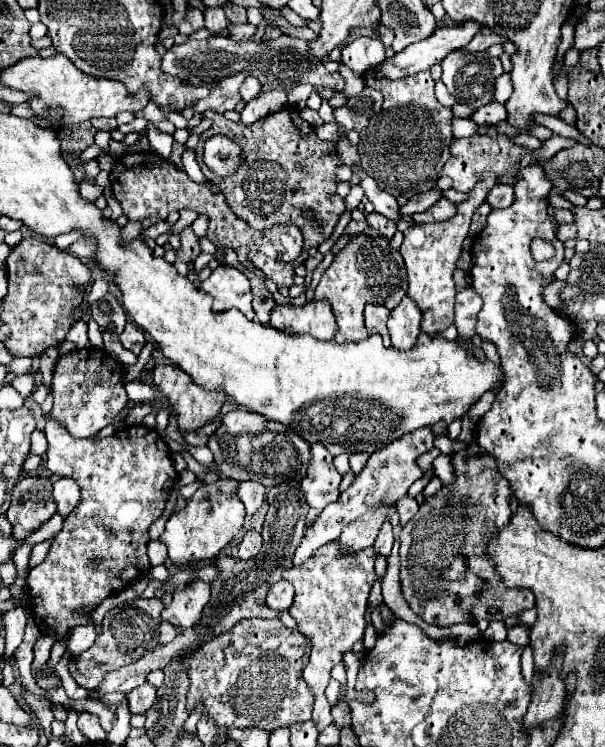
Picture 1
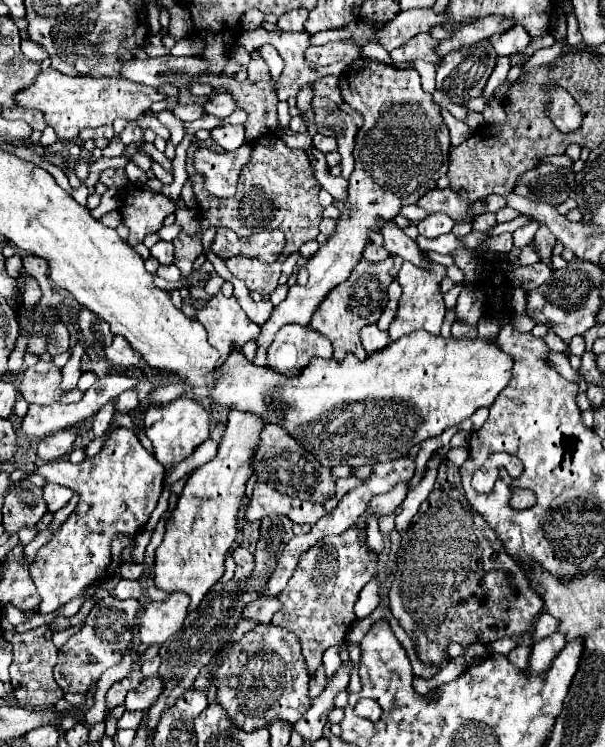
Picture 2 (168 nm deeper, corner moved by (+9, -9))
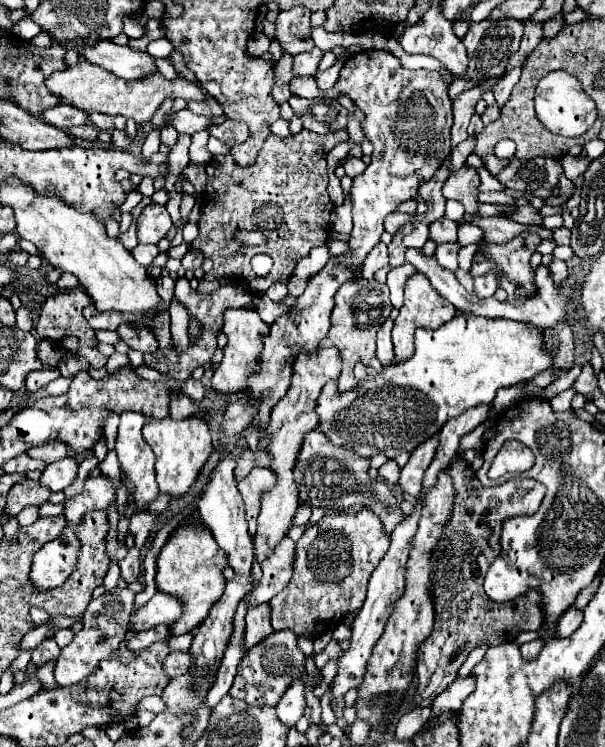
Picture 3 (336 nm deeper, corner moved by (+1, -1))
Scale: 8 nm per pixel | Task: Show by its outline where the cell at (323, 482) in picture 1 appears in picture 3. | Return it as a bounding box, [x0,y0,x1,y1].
[237,467,273,535]

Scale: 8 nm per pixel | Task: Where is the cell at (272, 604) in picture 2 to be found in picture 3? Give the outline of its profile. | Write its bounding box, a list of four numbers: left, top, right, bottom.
[243,605,273,653]

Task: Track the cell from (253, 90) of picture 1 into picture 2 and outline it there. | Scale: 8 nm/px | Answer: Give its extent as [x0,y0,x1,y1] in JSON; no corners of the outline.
[205,93,237,117]

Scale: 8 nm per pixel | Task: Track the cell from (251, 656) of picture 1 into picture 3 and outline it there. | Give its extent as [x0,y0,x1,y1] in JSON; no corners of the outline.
[231,631,305,707]

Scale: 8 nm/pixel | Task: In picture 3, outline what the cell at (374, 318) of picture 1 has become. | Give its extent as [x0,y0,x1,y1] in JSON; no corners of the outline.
[377,319,393,365]

